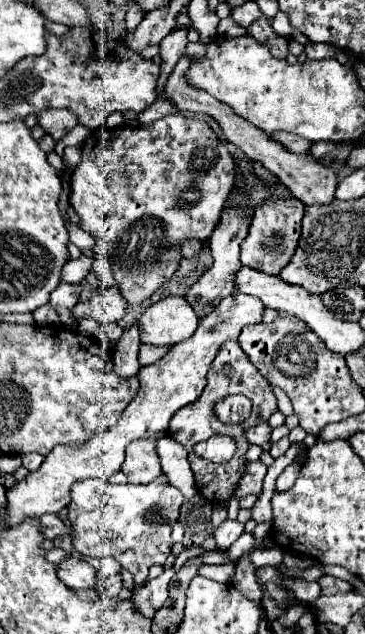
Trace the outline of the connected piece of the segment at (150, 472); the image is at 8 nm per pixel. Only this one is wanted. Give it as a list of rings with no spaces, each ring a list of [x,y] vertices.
[[[132,441],[132,443],[128,443],[122,473],[128,477],[128,483],[150,483],[156,477],[160,477],[162,469],[160,469],[160,459],[156,455],[154,441]]]

